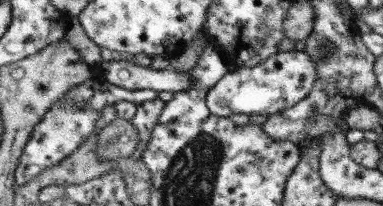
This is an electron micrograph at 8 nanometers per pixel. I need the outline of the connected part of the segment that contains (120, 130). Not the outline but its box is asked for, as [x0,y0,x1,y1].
[97,119,139,161]

